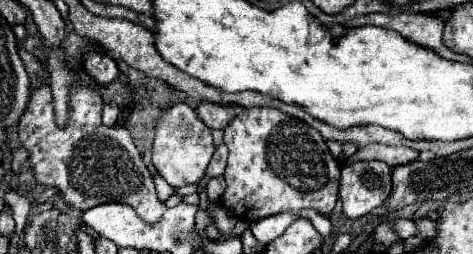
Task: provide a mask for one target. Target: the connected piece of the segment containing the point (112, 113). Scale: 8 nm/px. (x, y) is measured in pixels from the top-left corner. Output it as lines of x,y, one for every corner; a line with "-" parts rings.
106,101
106,103
104,103
104,113
102,113
102,121
104,121
106,125
114,127
114,125
116,125
116,119
118,119
118,113
120,113
118,105
116,105
114,101

